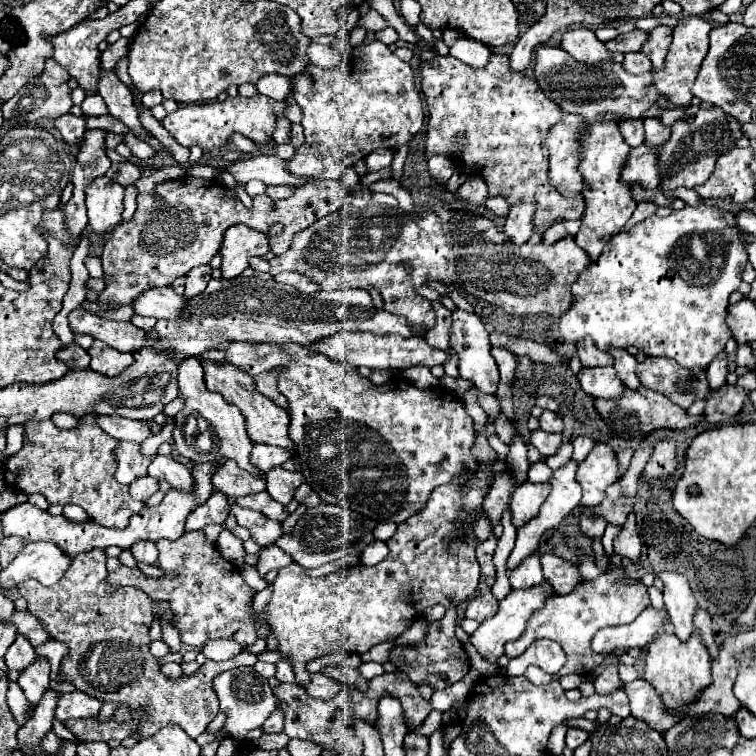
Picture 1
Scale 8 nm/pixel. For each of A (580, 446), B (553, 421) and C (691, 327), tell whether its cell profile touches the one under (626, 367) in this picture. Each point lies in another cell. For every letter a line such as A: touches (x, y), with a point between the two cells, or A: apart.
A: apart
B: apart
C: touches (616, 347)

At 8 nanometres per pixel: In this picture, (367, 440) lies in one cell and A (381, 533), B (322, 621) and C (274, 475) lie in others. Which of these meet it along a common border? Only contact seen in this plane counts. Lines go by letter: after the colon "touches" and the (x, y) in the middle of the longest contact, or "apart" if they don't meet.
A: touches (388, 521)
B: touches (451, 482)
C: touches (302, 474)

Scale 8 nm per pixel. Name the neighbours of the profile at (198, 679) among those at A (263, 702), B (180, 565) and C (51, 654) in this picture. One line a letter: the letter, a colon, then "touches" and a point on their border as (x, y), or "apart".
A: touches (222, 673)
B: touches (135, 589)
C: touches (64, 655)

